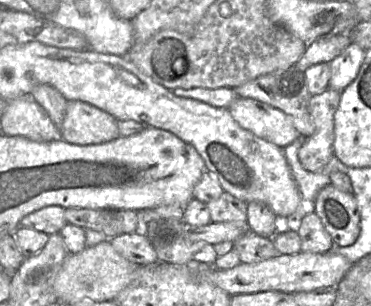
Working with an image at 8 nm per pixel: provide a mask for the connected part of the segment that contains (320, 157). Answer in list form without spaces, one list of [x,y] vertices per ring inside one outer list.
[[[332,88],[310,98],[309,112],[315,131],[311,136],[303,137],[298,152],[302,167],[309,172],[322,171],[334,155],[334,116],[340,98],[341,92]]]

